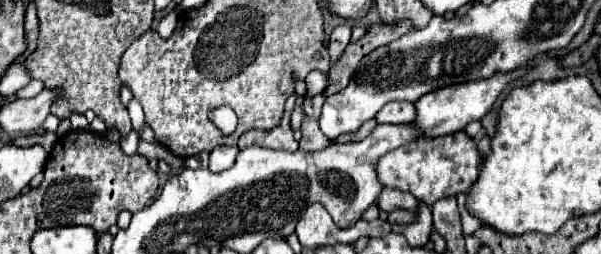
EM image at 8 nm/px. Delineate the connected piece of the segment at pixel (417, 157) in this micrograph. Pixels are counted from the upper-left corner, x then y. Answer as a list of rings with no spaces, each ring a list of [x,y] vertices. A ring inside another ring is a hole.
[[[456,131],[452,135],[428,139],[428,141],[412,141],[394,149],[380,157],[376,165],[378,181],[384,187],[394,187],[406,193],[412,193],[416,199],[434,205],[434,201],[458,193],[466,193],[470,185],[478,179],[480,173],[480,153],[476,149],[476,141],[468,137],[464,131]]]

